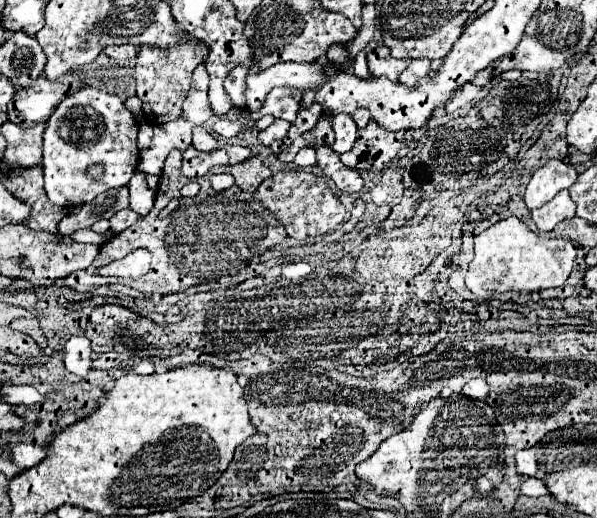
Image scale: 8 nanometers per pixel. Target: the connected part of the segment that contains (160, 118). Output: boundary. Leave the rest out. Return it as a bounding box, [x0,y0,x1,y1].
[135,41,203,125]

